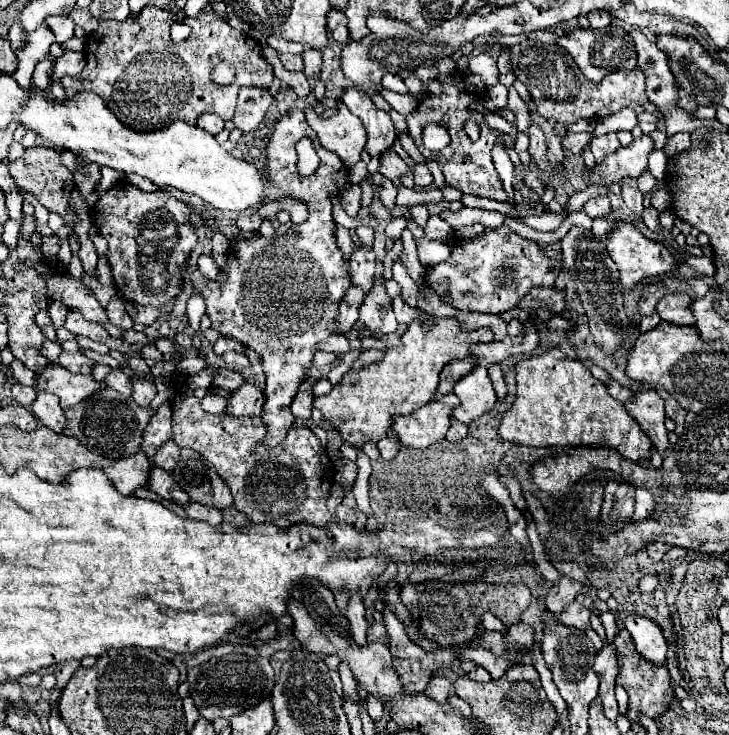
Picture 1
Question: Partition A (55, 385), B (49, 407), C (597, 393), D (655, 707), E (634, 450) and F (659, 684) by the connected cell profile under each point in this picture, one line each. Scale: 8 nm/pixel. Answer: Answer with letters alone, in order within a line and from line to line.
A
B
C E
D F

